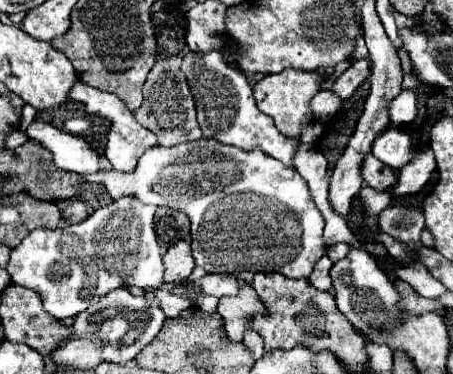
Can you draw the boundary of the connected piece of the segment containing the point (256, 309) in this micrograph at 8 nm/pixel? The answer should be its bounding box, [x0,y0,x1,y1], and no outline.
[217,280,267,342]

